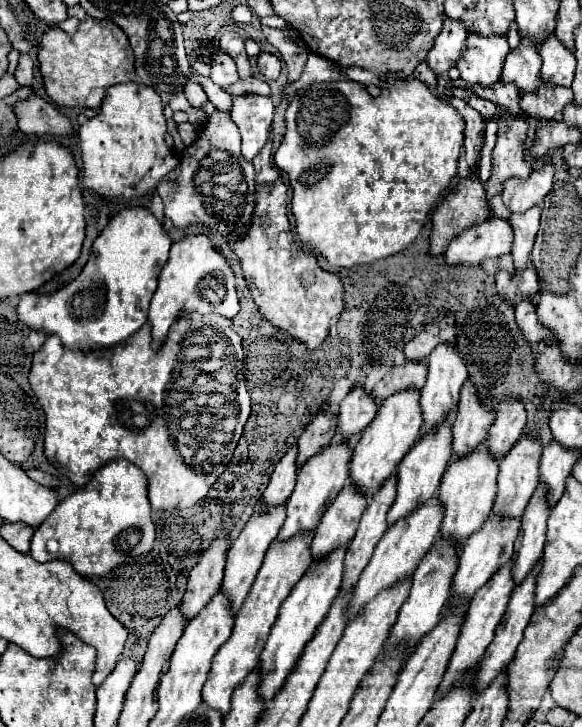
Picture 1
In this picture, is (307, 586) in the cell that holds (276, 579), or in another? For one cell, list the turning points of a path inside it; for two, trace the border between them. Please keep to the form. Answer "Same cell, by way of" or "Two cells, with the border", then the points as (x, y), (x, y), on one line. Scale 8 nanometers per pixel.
Two cells, with the border (277, 620), (282, 603), (286, 600), (286, 597), (290, 596), (290, 591), (302, 579), (308, 567), (315, 562)

